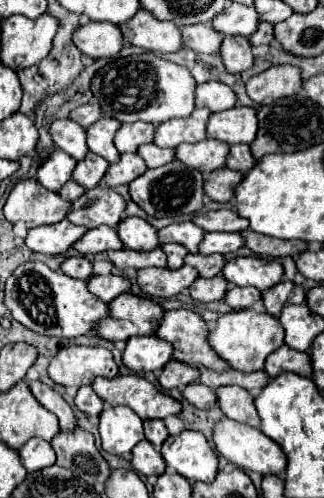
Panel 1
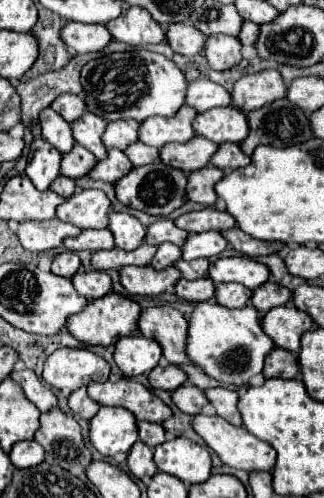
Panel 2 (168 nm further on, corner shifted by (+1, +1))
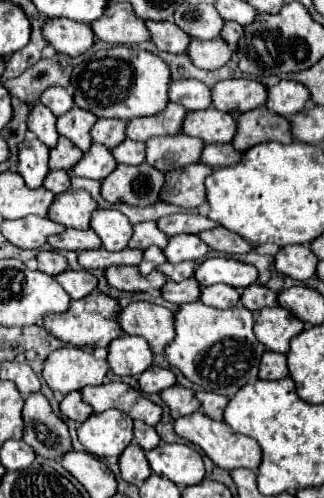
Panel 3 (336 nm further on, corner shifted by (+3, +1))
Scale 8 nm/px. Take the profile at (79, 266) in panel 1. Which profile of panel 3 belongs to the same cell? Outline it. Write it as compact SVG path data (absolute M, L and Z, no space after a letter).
M40 251L36 259L38 259L38 269L44 271L44 273L48 273L48 275L52 275L52 277L56 277L62 271L68 269L66 257L60 255L60 253L56 253L56 251Z

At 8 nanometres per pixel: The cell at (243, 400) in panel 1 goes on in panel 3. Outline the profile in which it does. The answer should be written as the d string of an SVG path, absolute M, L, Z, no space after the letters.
M200 391L200 393L196 393L196 397L200 399L202 411L208 417L212 417L216 421L222 421L224 419L222 413L224 413L224 407L228 405L228 397L218 395L218 393L212 393L212 391Z

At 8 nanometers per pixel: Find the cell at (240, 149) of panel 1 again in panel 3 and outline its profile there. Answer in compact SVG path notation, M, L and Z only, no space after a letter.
M228 143L228 145L206 145L202 151L200 161L210 165L212 169L220 169L220 167L228 167L228 165L236 165L242 159L242 155Z

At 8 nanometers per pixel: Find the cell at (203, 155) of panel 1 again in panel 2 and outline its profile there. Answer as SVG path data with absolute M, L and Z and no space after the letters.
M192 137L188 143L166 143L160 147L160 161L168 167L190 173L208 165L210 155L218 149L216 143L210 143L204 137Z

